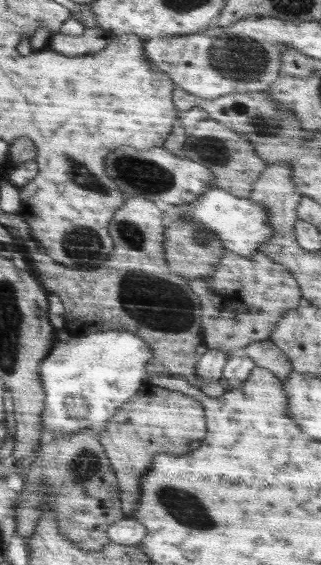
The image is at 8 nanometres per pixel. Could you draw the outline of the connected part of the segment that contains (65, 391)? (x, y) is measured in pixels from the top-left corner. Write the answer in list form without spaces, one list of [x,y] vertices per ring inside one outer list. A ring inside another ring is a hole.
[[[127,330],[92,331],[88,335],[72,337],[66,343],[60,342],[53,352],[50,352],[41,366],[41,381],[45,389],[45,410],[42,411],[42,442],[48,443],[56,438],[60,439],[66,435],[77,434],[78,431],[96,429],[104,431],[104,424],[116,410],[126,404],[134,395],[148,382],[148,364],[153,359],[153,352],[142,337]],[[70,396],[82,396],[88,404],[86,414],[70,416],[66,410],[66,402]]]

